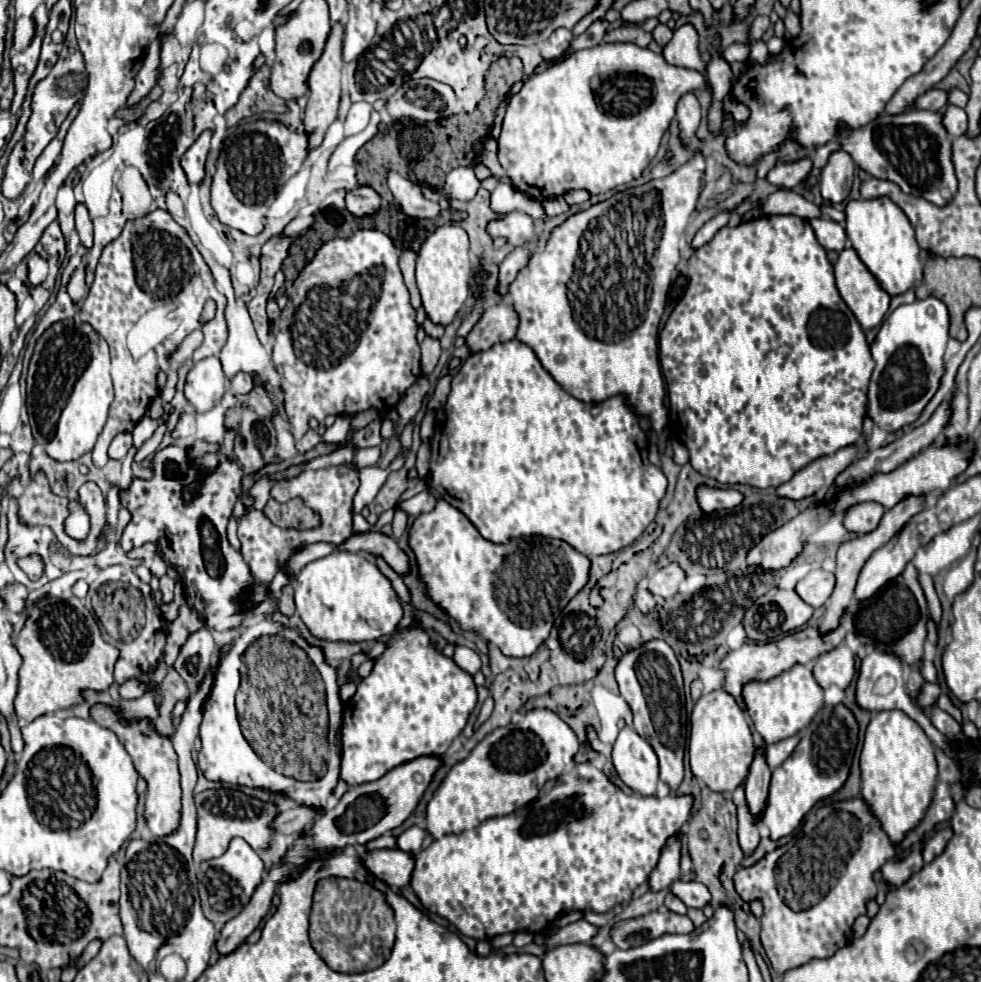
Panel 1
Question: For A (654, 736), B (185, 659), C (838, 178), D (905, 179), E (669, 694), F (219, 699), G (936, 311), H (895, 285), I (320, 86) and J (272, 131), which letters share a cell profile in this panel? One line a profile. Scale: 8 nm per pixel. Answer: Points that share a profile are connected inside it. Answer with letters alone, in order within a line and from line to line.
A E
B
C
D
F
G
H
I
J

